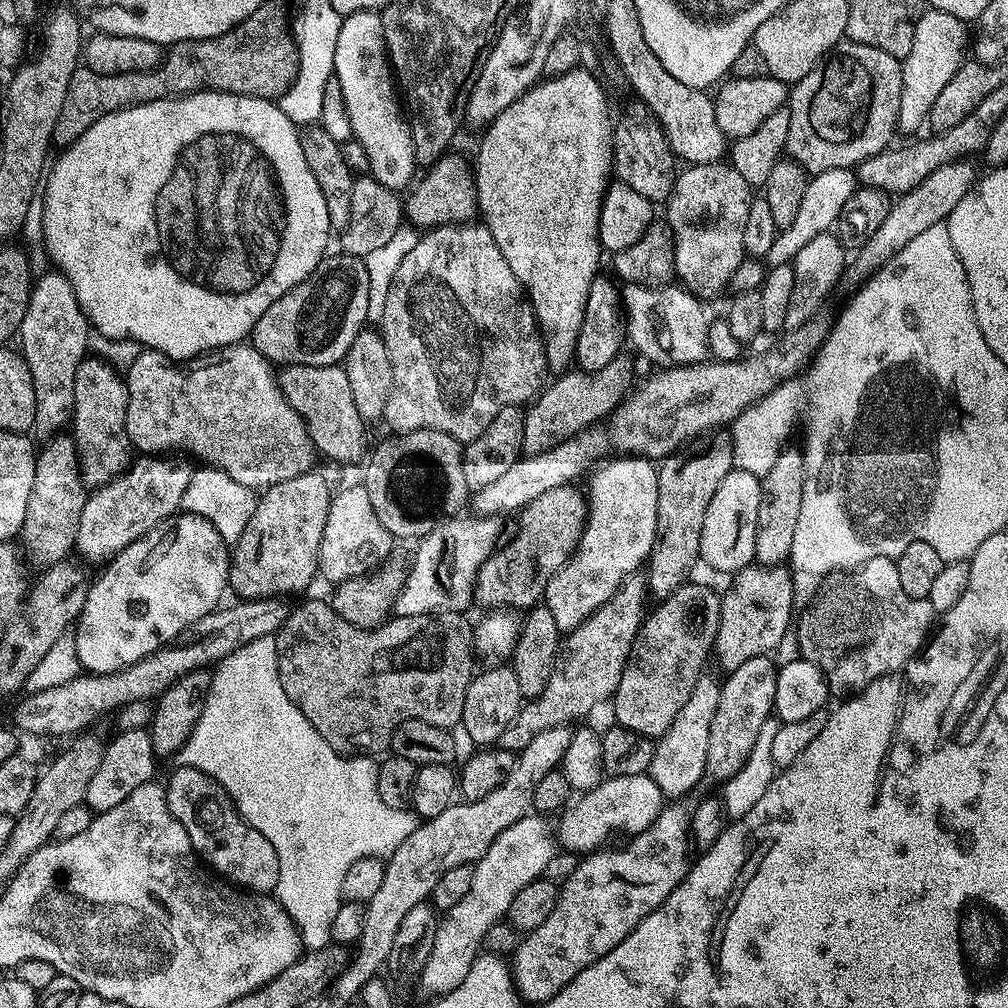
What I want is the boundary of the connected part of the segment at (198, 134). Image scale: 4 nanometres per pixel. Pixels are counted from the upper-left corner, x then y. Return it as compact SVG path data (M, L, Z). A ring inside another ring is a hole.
M196 92L192 96L177 96L170 100L133 104L130 108L123 108L98 118L98 122L91 124L77 140L67 145L61 152L64 153L57 160L55 157L51 161L50 171L42 184L42 200L44 196L44 248L48 251L49 258L56 263L53 265L70 282L70 286L78 298L78 306L84 312L89 325L108 337L109 340L136 340L145 349L160 352L174 362L188 362L193 358L211 354L218 348L227 348L230 344L247 341L251 337L252 327L256 325L258 318L262 318L262 314L266 314L266 310L270 310L270 306L274 306L274 302L278 302L278 298L282 298L282 294L286 294L291 288L298 286L298 282L302 282L307 278L329 251L328 234L330 235L330 227L326 212L326 201L322 198L317 179L314 178L309 167L306 166L305 155L302 154L302 147L299 142L298 126L294 122L290 122L290 118L286 118L286 114L282 114L279 103L254 98L253 96L239 96L229 92Z

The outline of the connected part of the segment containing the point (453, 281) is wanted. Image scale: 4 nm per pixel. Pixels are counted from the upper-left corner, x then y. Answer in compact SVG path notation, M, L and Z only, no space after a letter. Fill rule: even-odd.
M483 223L447 224L444 228L433 228L425 231L424 236L404 257L392 276L392 285L384 296L384 313L380 316L379 331L386 342L386 350L390 354L392 367L392 389L390 398L384 407L383 423L392 427L393 433L413 432L414 430L438 430L450 434L459 440L461 445L469 444L490 422L494 422L494 414L498 410L506 410L506 406L524 406L536 399L545 383L544 376L548 372L548 363L544 353L544 339L540 337L540 328L536 324L536 313L528 303L524 294L524 287L514 278L514 270L502 258L502 250L498 250L498 242L494 242L494 234L484 227Z

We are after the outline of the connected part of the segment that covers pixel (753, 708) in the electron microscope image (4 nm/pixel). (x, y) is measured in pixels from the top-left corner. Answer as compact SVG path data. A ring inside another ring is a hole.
M766 655L749 658L738 666L738 670L723 677L718 710L714 710L714 722L710 722L710 746L706 749L706 776L709 781L725 782L738 774L747 762L758 739L758 730L773 715L776 707L777 671L777 661Z

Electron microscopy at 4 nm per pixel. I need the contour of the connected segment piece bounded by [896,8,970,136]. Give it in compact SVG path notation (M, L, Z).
M933 8L925 9L915 24L913 45L910 48L909 54L901 61L902 72L902 93L901 101L899 102L899 112L897 122L897 131L903 135L917 135L920 128L924 128L927 123L929 112L934 106L935 99L939 94L942 94L943 87L953 78L958 69L963 64L966 53L965 50L970 46L970 30L967 30L967 21L958 19L954 14L947 14L945 11L938 11Z

